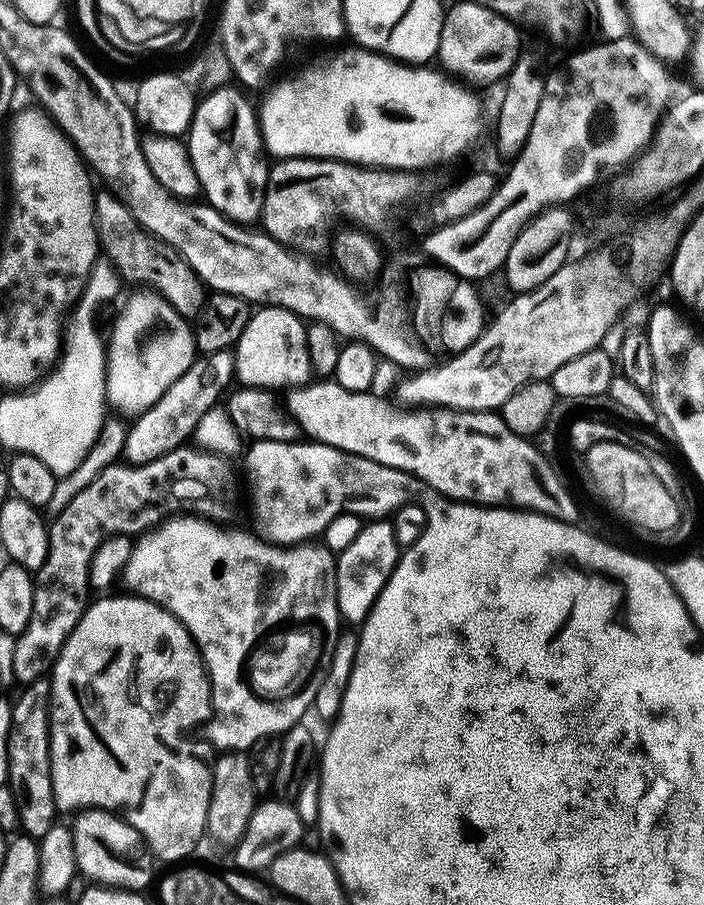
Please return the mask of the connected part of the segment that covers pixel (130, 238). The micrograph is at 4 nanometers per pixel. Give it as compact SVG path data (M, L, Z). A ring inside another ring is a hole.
M111 194L96 197L96 230L103 255L111 260L117 272L132 286L147 286L160 293L164 301L178 315L185 318L199 317L206 303L206 285L184 259L170 245L151 236L130 214L122 201Z

